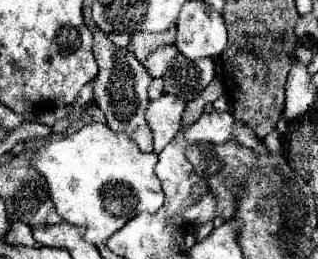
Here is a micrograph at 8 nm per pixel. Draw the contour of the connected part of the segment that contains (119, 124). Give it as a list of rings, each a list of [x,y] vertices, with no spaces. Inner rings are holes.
[[[93,28],[93,36],[95,36],[93,54],[99,66],[99,74],[95,80],[95,102],[105,112],[109,128],[113,128],[115,132],[129,132],[129,136],[133,136],[133,140],[143,152],[151,152],[153,132],[149,130],[149,124],[145,120],[145,110],[149,104],[147,88],[153,78],[127,48],[119,48],[113,42],[109,42],[99,28]]]

